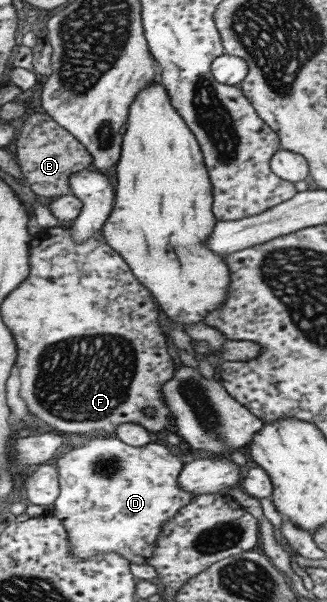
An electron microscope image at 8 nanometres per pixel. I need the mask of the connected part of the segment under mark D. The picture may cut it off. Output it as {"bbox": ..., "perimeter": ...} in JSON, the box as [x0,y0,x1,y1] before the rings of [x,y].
{"bbox":[52,435,198,564],"perimeter":[[[116,435],[110,438],[93,438],[60,457],[56,466],[60,473],[61,493],[55,500],[52,514],[61,518],[68,529],[74,556],[85,559],[98,553],[115,552],[133,563],[149,564],[162,527],[198,496],[181,488],[180,473],[184,465],[165,444],[151,442],[137,447],[127,445]]]}

